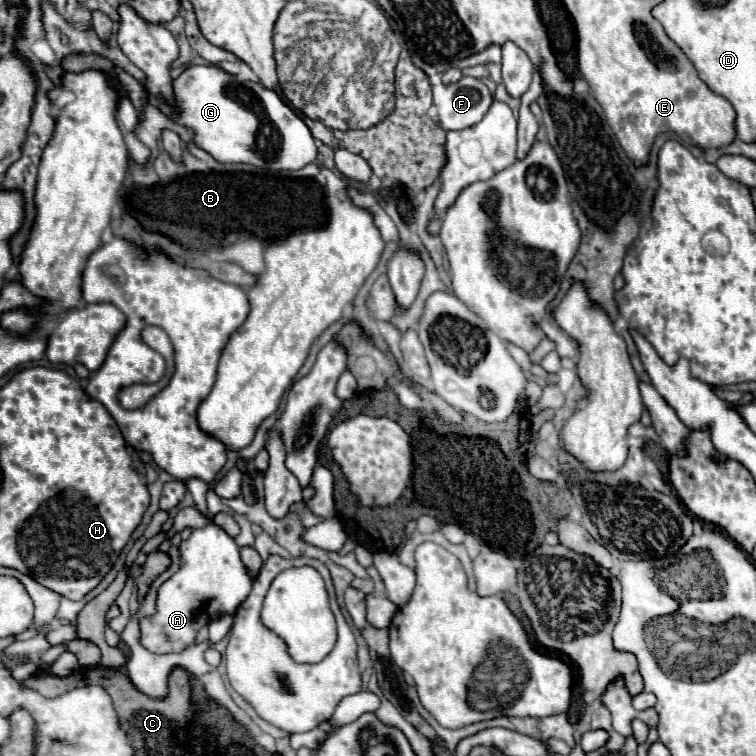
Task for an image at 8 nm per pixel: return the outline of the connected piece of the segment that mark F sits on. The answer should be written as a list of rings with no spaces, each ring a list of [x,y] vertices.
[[[464,76],[450,86],[438,84],[432,94],[436,116],[444,130],[462,130],[480,122],[492,104],[488,86],[470,76]]]

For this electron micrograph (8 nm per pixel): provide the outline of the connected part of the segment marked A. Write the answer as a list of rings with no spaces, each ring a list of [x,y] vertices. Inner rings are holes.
[[[188,480],[186,488],[192,494],[195,507],[209,522],[204,528],[192,530],[190,538],[178,546],[184,564],[158,588],[156,614],[140,620],[140,644],[144,644],[144,648],[156,654],[180,652],[192,646],[198,630],[212,622],[216,616],[234,616],[238,604],[248,598],[248,592],[252,590],[254,582],[254,576],[250,576],[248,568],[242,564],[240,550],[234,538],[230,538],[213,522],[213,515],[206,505],[208,484],[202,480]]]

